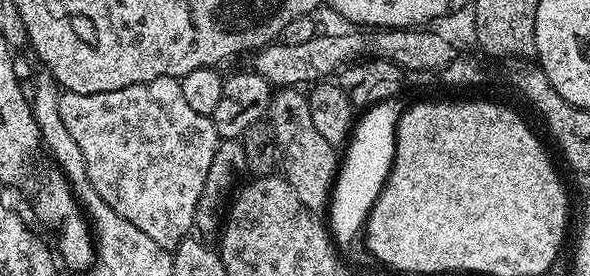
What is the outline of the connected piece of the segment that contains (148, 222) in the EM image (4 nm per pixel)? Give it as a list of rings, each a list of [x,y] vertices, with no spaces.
[[[160,77],[95,95],[62,92],[59,116],[79,151],[83,151],[83,163],[87,163],[87,175],[95,191],[99,191],[102,199],[119,211],[127,223],[135,223],[143,235],[155,239],[159,247],[170,251],[176,249],[183,238],[190,236],[196,204],[203,192],[219,138],[212,117],[199,115],[199,111],[187,104],[178,78]]]

